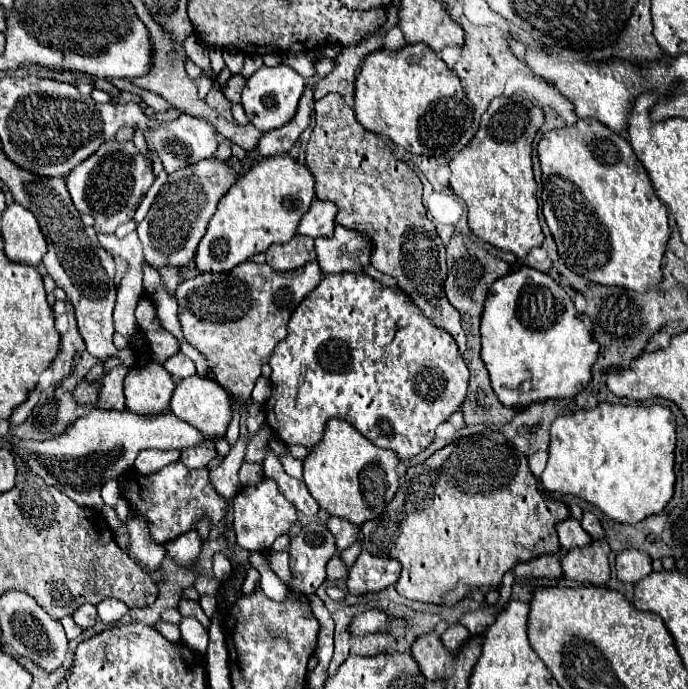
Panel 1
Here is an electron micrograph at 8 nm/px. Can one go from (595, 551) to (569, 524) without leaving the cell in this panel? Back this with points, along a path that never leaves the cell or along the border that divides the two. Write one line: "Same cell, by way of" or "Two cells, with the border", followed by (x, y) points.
Two cells, with the border (562, 552), (571, 550), (575, 547), (587, 546), (590, 542), (593, 542), (593, 540)

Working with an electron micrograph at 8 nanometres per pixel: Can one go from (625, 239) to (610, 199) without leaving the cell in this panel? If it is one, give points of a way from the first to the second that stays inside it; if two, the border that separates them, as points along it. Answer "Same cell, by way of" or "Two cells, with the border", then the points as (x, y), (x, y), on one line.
Same cell, by way of (609, 219)

